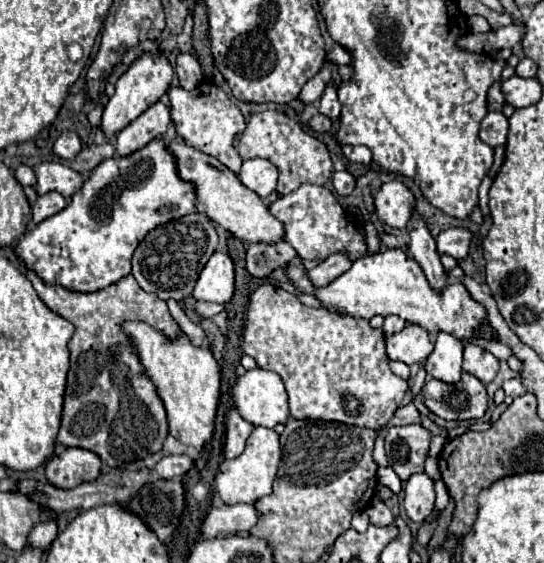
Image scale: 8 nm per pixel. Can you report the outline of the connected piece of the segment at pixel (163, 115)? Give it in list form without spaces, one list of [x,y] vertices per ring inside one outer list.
[[[155,102],[137,120],[133,120],[125,130],[119,132],[117,142],[115,142],[117,152],[121,156],[129,156],[129,154],[141,150],[151,140],[163,136],[169,122],[171,122],[169,108],[161,102]]]

